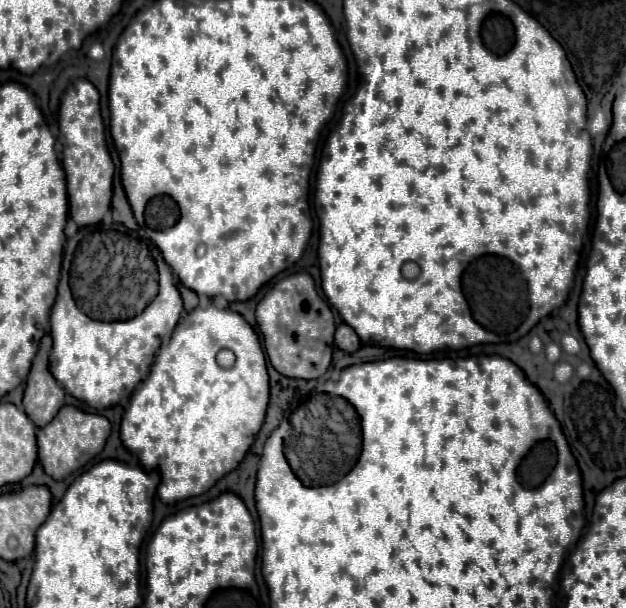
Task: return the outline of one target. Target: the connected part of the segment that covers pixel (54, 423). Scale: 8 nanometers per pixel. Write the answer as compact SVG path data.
M64 405L58 415L44 427L38 429L38 459L44 471L56 479L68 475L74 469L84 467L96 457L110 435L110 421L98 413L86 413L74 405Z

